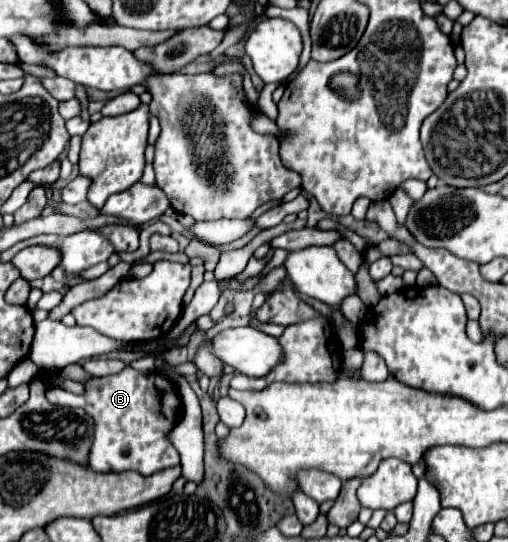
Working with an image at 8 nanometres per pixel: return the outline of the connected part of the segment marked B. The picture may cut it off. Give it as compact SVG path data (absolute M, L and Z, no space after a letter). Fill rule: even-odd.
M126 366L120 374L94 378L86 384L86 394L78 396L62 388L46 390L50 402L60 402L62 406L84 408L92 418L96 418L96 438L92 444L90 468L94 472L126 472L134 470L142 476L172 468L180 464L176 448L170 446L166 434L174 426L180 396L174 390L174 384L158 372L140 374Z

